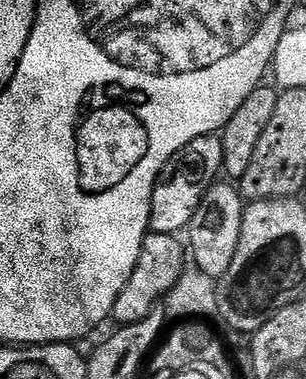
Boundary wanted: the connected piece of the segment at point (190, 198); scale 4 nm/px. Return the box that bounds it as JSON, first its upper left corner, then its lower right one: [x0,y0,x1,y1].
[149,135,223,236]

